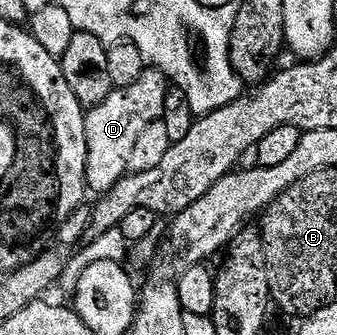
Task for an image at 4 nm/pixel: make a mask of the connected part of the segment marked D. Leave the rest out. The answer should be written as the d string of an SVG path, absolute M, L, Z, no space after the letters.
M154 69L143 72L137 82L111 92L101 105L90 108L87 117L87 186L92 192L106 193L128 174L129 157L137 137L150 123L162 120L169 81Z

